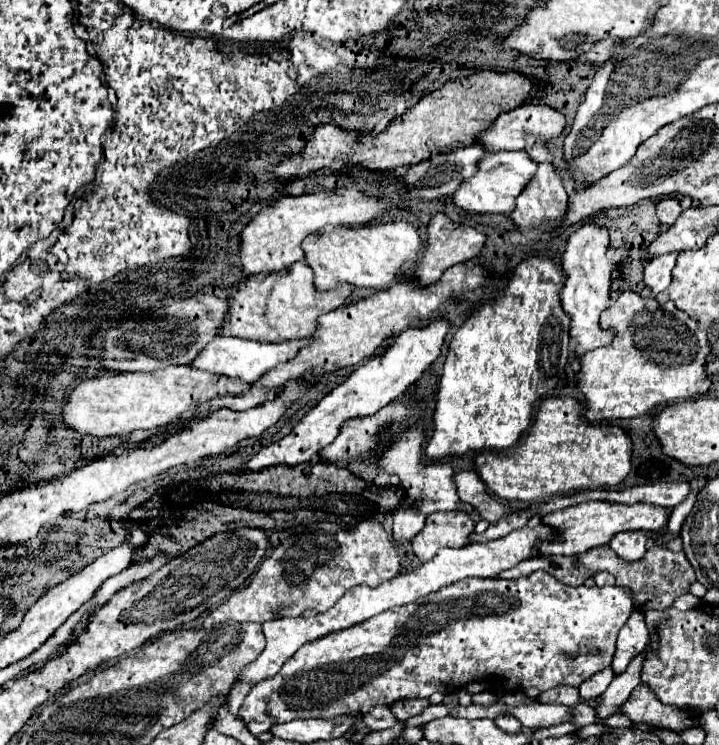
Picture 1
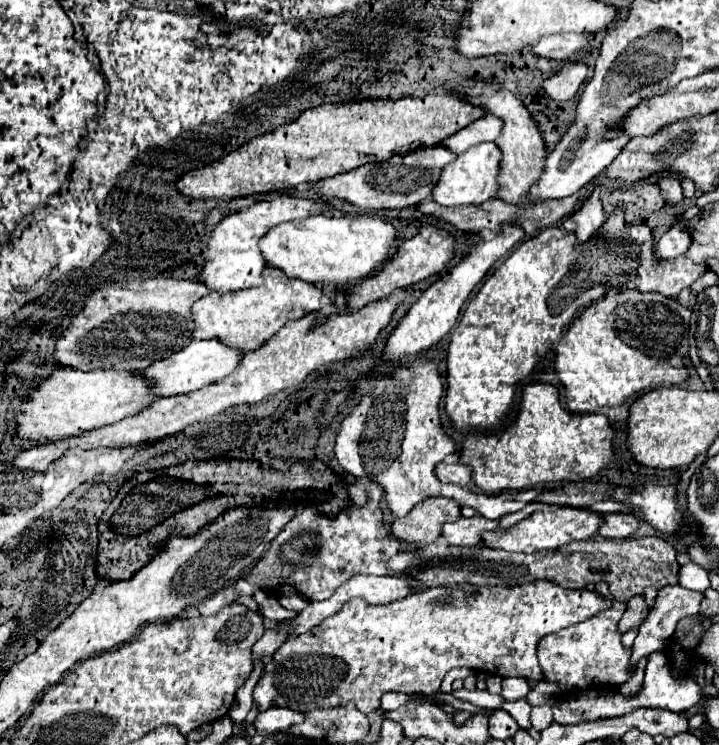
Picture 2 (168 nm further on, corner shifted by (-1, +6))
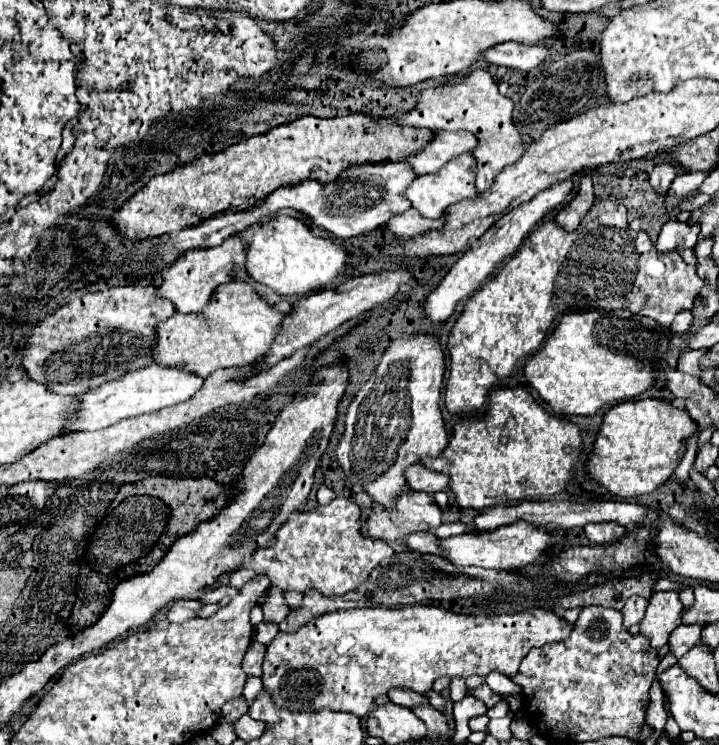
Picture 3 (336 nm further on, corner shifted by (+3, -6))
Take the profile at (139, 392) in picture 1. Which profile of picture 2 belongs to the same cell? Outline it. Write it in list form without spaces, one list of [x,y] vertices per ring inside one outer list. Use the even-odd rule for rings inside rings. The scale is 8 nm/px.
[[[56,368],[48,378],[42,378],[38,386],[28,394],[20,410],[16,412],[18,436],[22,440],[60,440],[70,436],[80,436],[92,428],[104,424],[114,424],[124,416],[136,414],[156,396],[148,396],[144,380],[138,372],[120,372],[120,370],[90,370],[80,372],[74,368]]]

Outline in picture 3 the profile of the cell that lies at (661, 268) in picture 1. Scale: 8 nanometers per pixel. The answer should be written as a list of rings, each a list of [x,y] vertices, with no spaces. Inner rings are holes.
[[[670,220],[662,226],[658,242],[656,242],[656,250],[658,252],[682,252],[684,248],[690,248],[696,244],[696,236],[700,232],[700,226],[694,224],[690,226],[688,222],[678,222],[678,220]]]

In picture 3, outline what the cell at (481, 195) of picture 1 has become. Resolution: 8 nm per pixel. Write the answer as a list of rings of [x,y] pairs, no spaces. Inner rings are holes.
[[[462,154],[456,160],[448,162],[444,168],[440,168],[434,174],[426,174],[426,176],[418,176],[414,180],[414,184],[404,192],[404,196],[412,202],[412,206],[426,218],[442,218],[446,216],[446,210],[462,200],[470,200],[478,196],[476,190],[476,158],[472,154]]]

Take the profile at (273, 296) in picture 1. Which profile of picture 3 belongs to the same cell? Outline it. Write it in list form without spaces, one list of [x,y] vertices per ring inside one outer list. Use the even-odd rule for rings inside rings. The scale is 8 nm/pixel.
[[[234,280],[230,284],[222,284],[212,302],[204,308],[204,312],[198,314],[174,314],[166,322],[158,324],[158,342],[154,348],[154,360],[164,366],[184,366],[190,372],[196,372],[200,376],[208,376],[218,368],[228,366],[248,366],[254,364],[260,356],[266,354],[268,346],[272,346],[272,340],[280,336],[282,322],[288,318],[288,312],[282,312],[268,304],[264,298],[260,298],[254,288],[242,280]]]

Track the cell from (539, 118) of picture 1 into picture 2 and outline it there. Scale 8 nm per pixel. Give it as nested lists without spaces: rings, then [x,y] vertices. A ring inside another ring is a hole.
[[[482,116],[478,120],[474,120],[472,124],[468,124],[466,128],[462,128],[460,132],[448,136],[444,142],[440,142],[440,146],[448,148],[454,154],[460,154],[464,150],[468,150],[470,146],[488,142],[488,140],[496,140],[496,136],[500,136],[500,120],[496,120],[496,116]]]

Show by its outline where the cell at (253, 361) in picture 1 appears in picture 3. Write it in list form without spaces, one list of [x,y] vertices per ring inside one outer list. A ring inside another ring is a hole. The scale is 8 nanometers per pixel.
[[[152,364],[140,368],[136,372],[128,372],[120,380],[112,380],[96,390],[88,390],[82,394],[82,408],[78,416],[72,420],[72,430],[100,430],[124,420],[128,416],[140,416],[146,412],[158,412],[166,406],[176,406],[180,402],[190,400],[204,384],[202,376],[188,372],[184,368],[160,368],[160,364]]]

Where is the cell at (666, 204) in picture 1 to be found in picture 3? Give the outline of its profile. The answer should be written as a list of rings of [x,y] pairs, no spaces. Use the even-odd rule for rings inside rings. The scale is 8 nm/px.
[[[662,164],[662,166],[656,166],[656,168],[652,170],[652,174],[650,174],[650,184],[652,184],[652,188],[654,188],[658,194],[668,194],[674,178],[676,178],[676,170],[674,170],[670,164]]]

